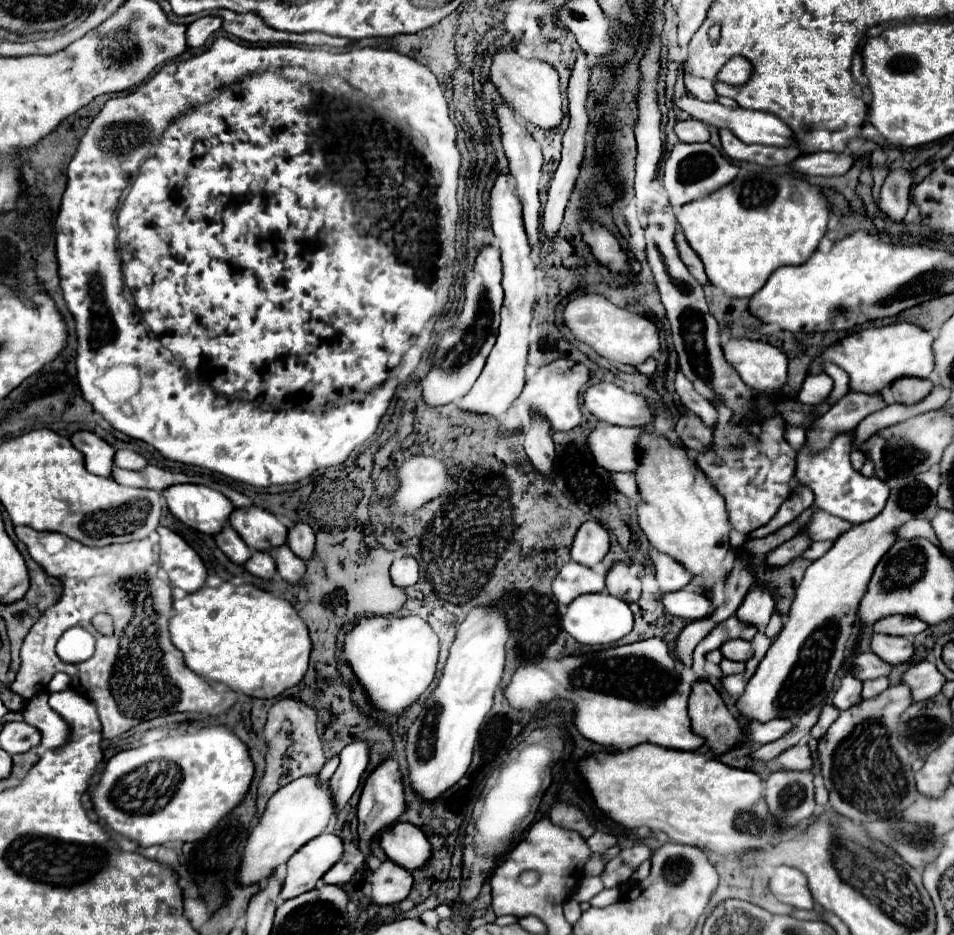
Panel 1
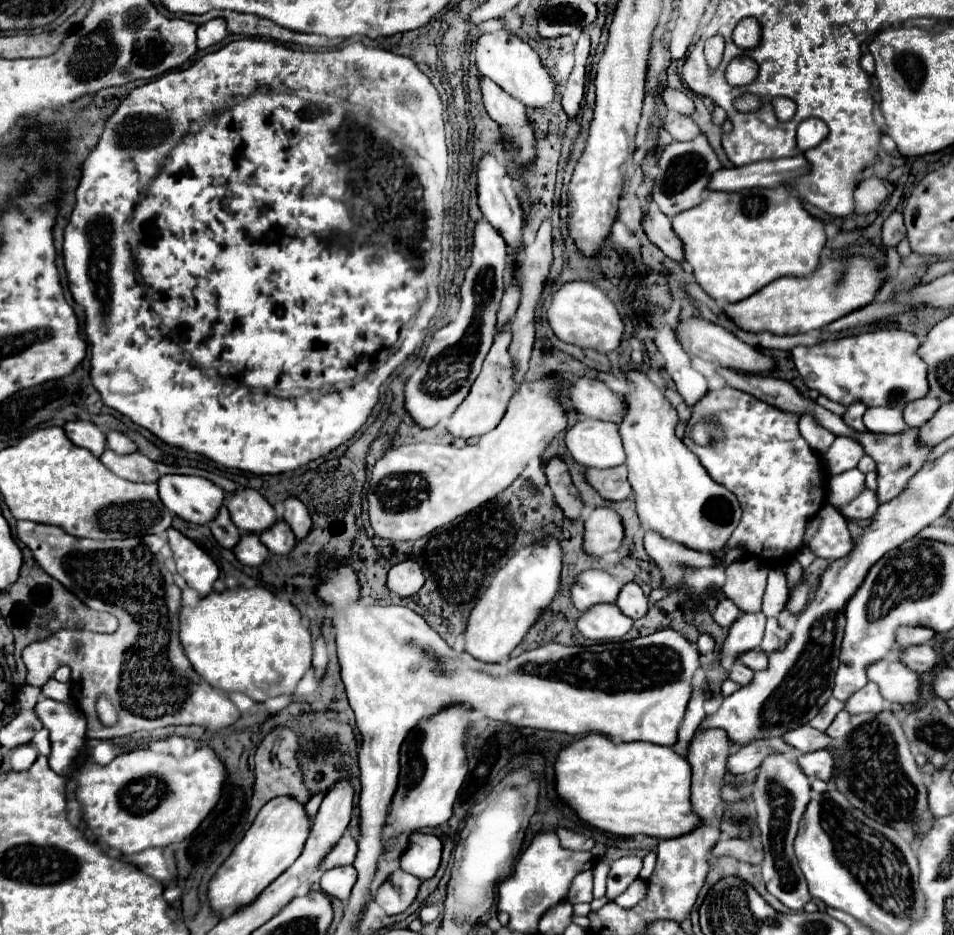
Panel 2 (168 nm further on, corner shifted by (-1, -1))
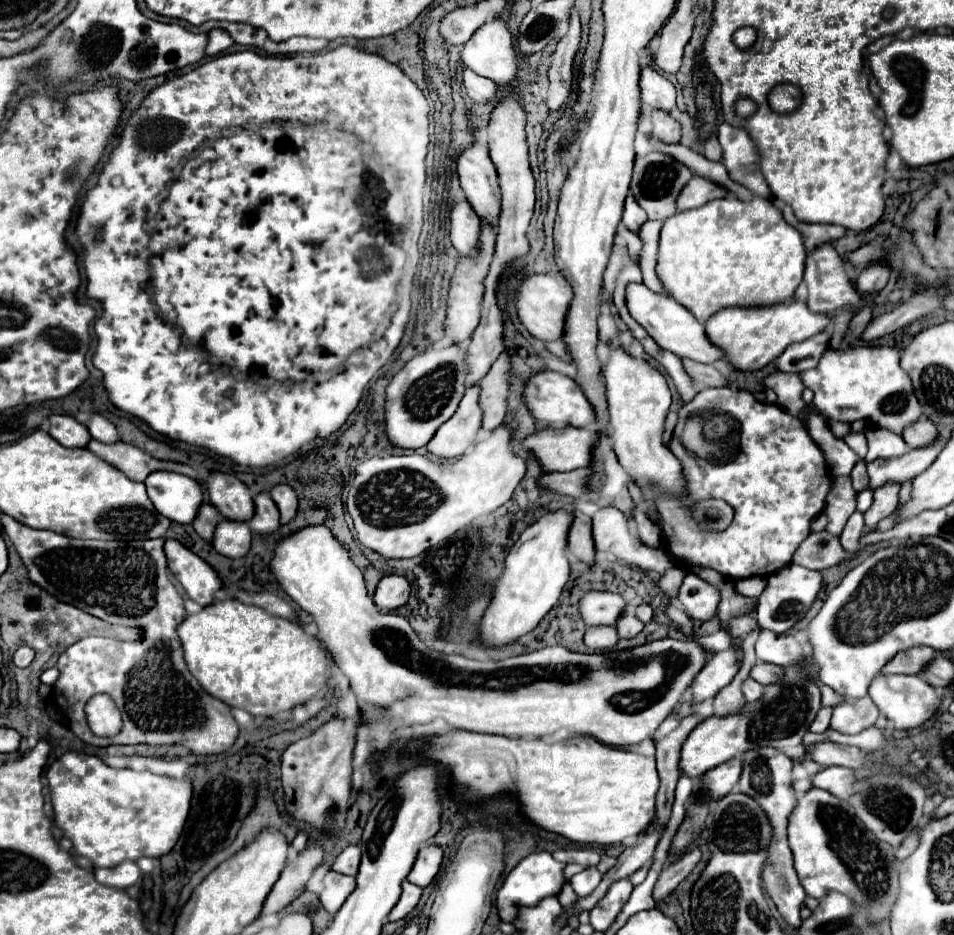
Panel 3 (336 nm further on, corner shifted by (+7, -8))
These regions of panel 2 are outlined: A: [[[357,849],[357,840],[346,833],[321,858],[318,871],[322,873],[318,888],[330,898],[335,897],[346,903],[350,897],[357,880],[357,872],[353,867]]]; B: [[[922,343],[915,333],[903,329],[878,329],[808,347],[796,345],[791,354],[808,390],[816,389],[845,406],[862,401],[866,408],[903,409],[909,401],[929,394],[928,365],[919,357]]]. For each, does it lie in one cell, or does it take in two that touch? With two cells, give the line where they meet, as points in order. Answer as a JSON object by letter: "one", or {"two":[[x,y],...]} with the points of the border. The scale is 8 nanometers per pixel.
{"A":{"two":[[352,865],[335,866],[321,871]]},"B":"one"}

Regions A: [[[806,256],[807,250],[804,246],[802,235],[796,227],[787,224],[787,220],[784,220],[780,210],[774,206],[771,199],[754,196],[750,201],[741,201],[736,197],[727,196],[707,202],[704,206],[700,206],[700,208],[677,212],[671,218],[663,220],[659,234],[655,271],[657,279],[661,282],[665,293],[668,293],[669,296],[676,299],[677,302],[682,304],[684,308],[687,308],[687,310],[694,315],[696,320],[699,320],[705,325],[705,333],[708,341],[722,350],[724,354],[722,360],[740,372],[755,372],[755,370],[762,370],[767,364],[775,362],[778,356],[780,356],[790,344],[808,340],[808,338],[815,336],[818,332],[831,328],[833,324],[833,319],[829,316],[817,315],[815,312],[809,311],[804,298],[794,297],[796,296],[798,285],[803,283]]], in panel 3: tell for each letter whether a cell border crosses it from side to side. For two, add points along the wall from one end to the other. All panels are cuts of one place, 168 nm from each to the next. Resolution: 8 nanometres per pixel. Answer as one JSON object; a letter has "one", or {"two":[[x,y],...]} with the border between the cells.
{"A":{"two":[[794,297],[784,302],[766,306],[727,307],[720,309],[705,324]]}}

